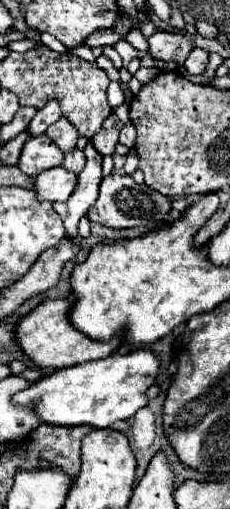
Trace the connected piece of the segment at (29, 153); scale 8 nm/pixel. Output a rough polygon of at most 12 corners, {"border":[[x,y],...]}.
{"border":[[49,136],[25,142],[17,166],[27,176],[59,166],[63,152]]}

